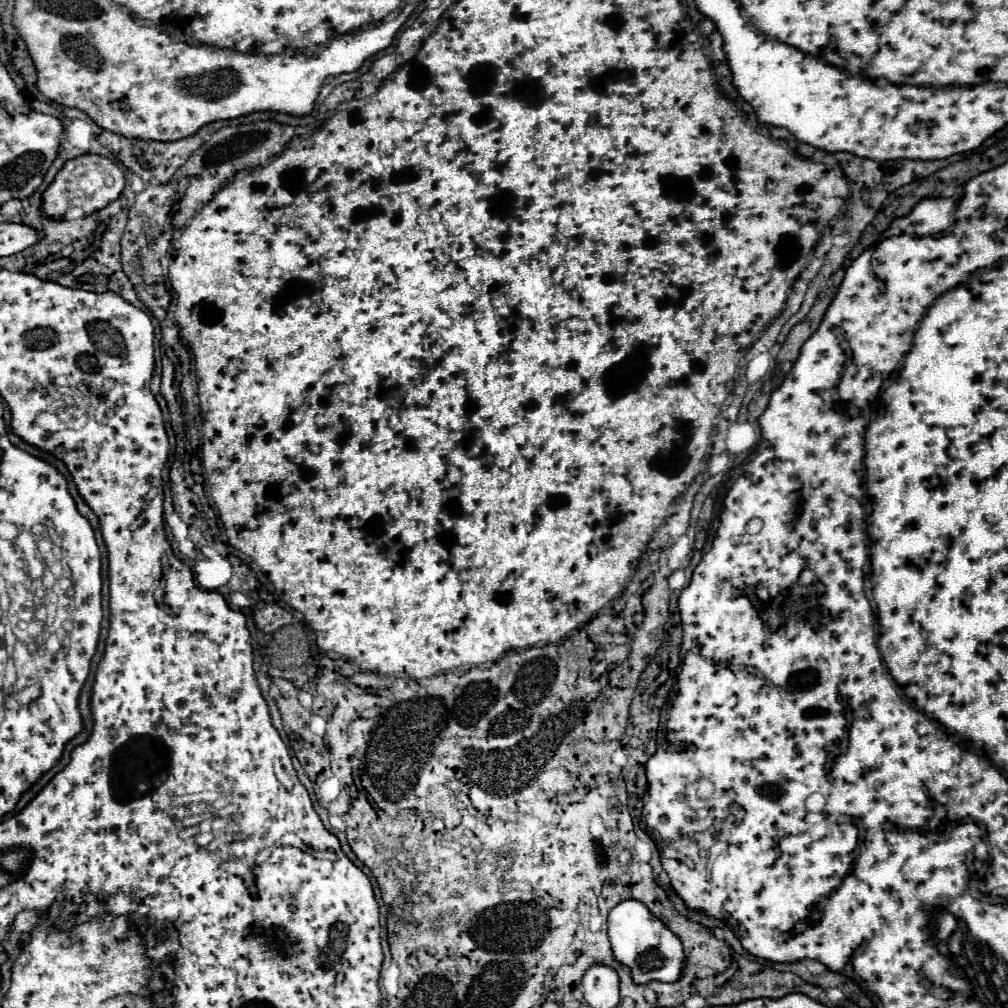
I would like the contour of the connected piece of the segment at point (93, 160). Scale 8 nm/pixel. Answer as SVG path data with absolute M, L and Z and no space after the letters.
M80 155L76 159L70 159L64 163L64 167L56 173L52 185L42 193L42 215L46 217L64 217L64 213L72 207L80 207L84 215L98 213L98 209L104 209L112 201L120 197L124 189L124 171L108 157L102 155Z

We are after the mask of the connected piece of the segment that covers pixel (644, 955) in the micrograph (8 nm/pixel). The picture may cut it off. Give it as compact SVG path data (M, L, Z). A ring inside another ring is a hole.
M624 899L620 901L608 915L608 933L614 957L630 967L634 983L648 983L648 981L678 981L682 977L682 969L686 965L686 953L682 941L666 929L658 917L642 905L638 899Z

